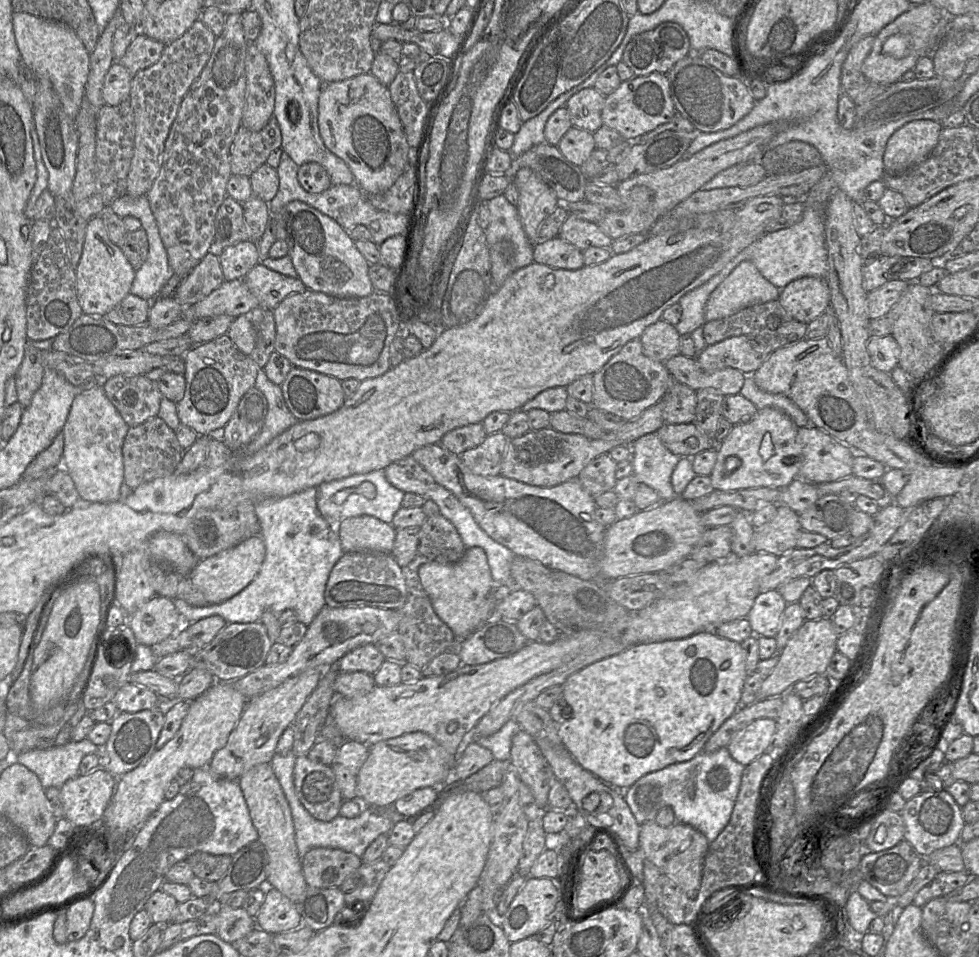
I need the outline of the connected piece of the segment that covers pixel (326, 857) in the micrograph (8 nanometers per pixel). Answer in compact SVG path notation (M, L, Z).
M337 848L310 849L302 858L302 872L309 887L339 888L361 864L361 857Z

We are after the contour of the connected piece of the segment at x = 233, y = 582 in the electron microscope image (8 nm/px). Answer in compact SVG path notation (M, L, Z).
M252 536L235 547L198 561L189 574L190 581L204 594L210 605L222 603L240 593L258 574L266 556L264 540Z

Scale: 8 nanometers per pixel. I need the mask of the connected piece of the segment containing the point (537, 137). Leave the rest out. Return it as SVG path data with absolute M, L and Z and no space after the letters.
M600 66L593 72L585 81L575 86L571 90L563 93L553 102L551 102L546 109L544 109L537 116L522 122L519 131L515 134L514 144L510 149L513 158L519 157L524 152L532 147L545 143L544 127L548 118L560 107L564 107L567 101L579 91L594 87L596 79L604 71L604 66Z

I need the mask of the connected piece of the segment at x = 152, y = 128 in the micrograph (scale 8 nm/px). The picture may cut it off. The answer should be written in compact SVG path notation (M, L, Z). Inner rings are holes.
M200 19L196 20L182 36L165 46L154 64L133 75L129 101L134 114L134 151L125 194L138 197L151 189L172 123L189 87L209 60L215 39L213 32Z

